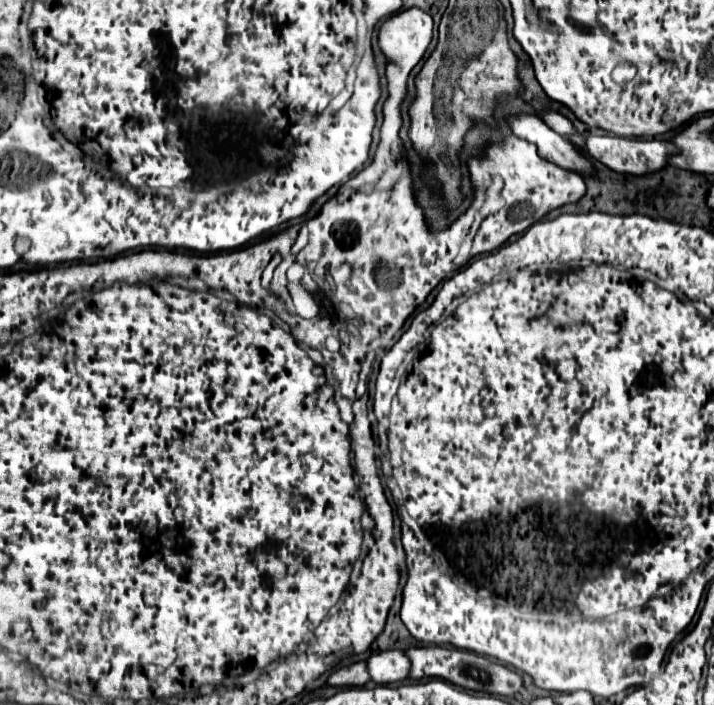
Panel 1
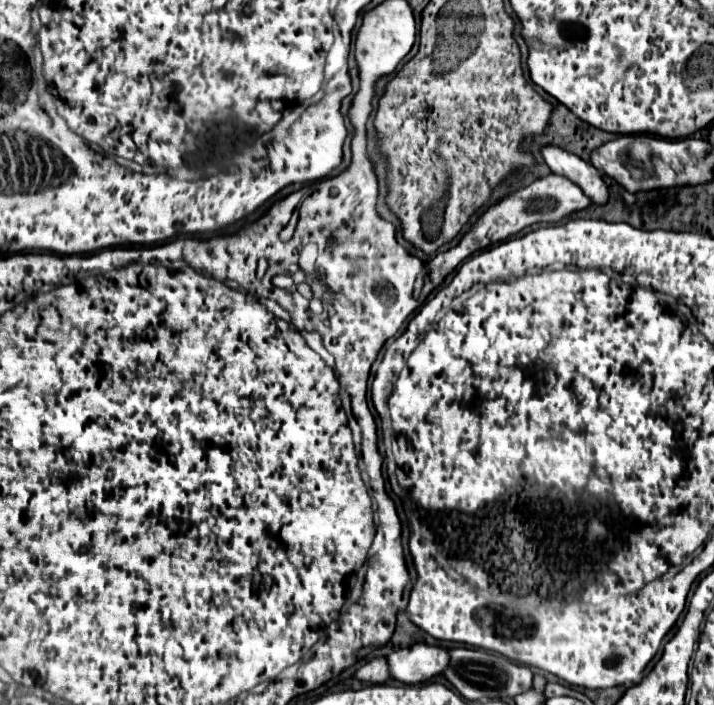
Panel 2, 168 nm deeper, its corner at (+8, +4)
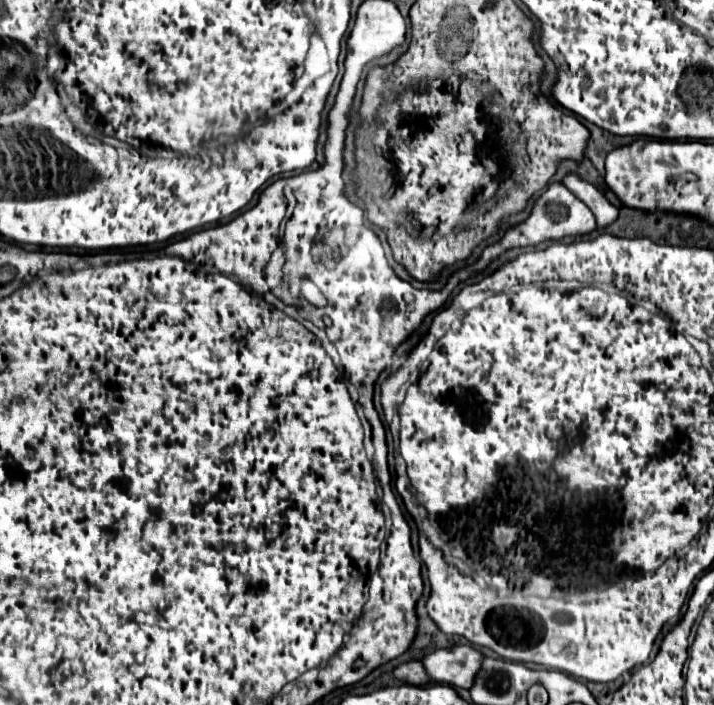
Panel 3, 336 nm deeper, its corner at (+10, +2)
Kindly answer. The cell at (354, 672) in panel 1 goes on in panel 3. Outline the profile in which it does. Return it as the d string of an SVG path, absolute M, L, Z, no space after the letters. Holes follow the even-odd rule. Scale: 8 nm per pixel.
M411 660L411 662L403 662L399 664L397 668L393 668L393 676L401 682L407 682L407 684L413 684L413 686L425 686L429 682L425 670L421 664L417 664L417 660Z

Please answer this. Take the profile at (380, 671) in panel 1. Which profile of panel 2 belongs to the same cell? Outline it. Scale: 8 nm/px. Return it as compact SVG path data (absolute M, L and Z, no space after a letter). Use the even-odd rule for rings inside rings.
M413 644L387 656L391 676L403 684L427 682L447 670L449 648Z

